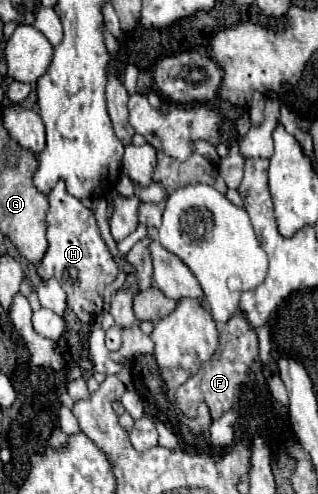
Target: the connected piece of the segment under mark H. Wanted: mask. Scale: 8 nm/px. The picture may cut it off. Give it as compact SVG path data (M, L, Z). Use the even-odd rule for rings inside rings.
M58 180L54 190L48 194L48 202L50 202L46 218L48 250L38 266L38 276L42 280L50 280L54 276L66 290L68 306L72 308L72 312L82 322L92 324L102 312L102 294L106 286L110 286L116 280L118 266L100 236L92 210L88 210L78 198L70 196L62 180Z

